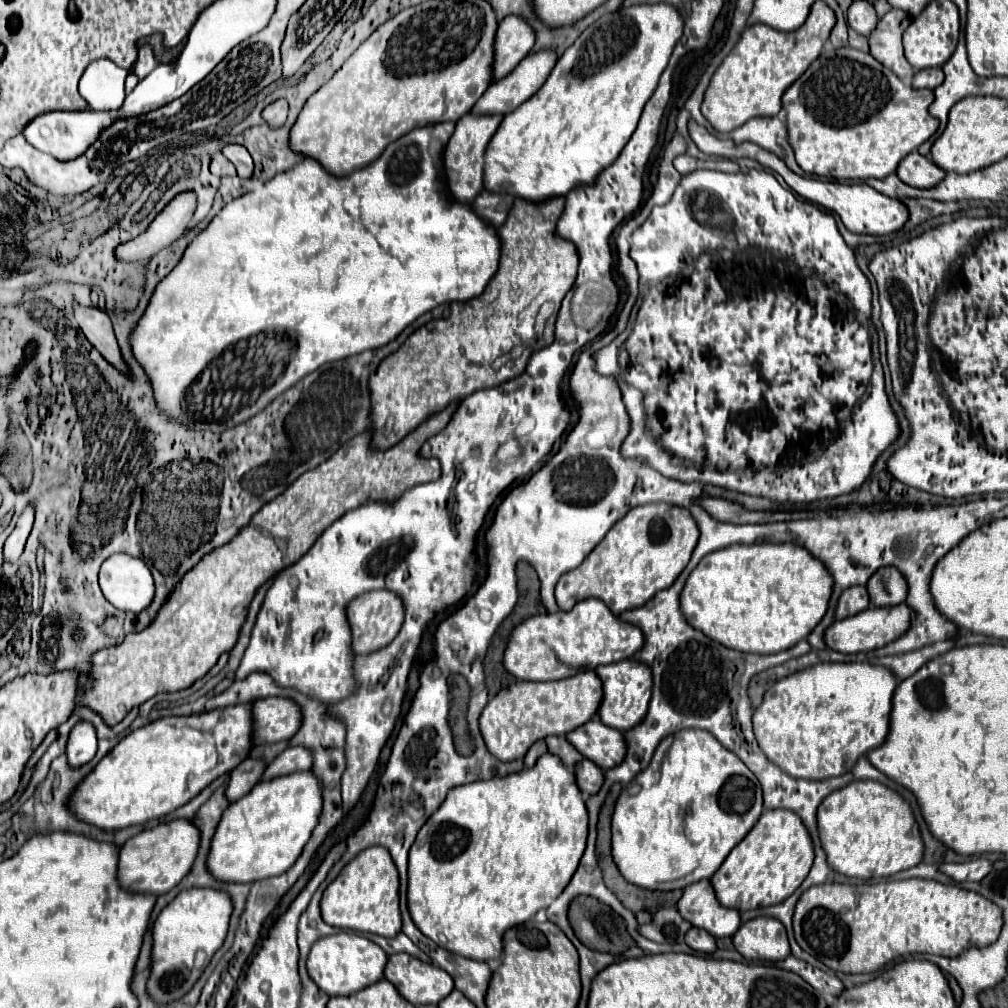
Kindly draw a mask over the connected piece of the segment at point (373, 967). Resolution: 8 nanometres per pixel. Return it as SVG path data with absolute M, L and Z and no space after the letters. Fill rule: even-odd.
M337 932L325 938L319 938L307 958L307 972L319 990L329 996L349 996L361 988L371 986L383 978L383 968L387 964L387 954L365 936L355 932Z

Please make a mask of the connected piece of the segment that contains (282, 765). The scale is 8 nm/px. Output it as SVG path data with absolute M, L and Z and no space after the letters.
M291 746L291 748L285 748L273 762L267 764L263 776L261 776L261 782L265 780L273 780L273 778L279 778L279 776L285 776L285 774L293 774L293 772L303 772L303 770L309 770L311 768L311 754L309 750L301 748L301 746Z

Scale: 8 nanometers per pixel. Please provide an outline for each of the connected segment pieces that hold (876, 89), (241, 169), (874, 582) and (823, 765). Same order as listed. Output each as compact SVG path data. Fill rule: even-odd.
M827 42L817 62L811 62L809 70L805 70L805 74L801 74L801 78L797 78L789 90L785 90L781 102L787 114L787 138L803 172L833 180L865 180L893 174L901 158L917 150L927 138L935 134L939 120L927 112L933 98L933 90L915 90L905 86L871 54L851 46L831 48Z
M227 144L223 148L223 154L235 164L237 168L237 174L241 178L249 178L253 174L253 160L249 156L249 152L245 150L245 146L239 146L239 144Z
M885 566L873 574L867 582L869 602L873 606L897 606L905 602L907 586L903 574L899 574L893 566Z
M867 662L817 664L777 680L753 714L753 734L763 754L793 778L825 780L849 772L889 732L891 698L897 680L891 670Z

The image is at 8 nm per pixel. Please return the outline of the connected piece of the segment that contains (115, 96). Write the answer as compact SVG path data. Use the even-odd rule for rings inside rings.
M95 60L79 80L79 94L93 110L115 110L125 98L125 78L131 70L115 66L111 60Z

